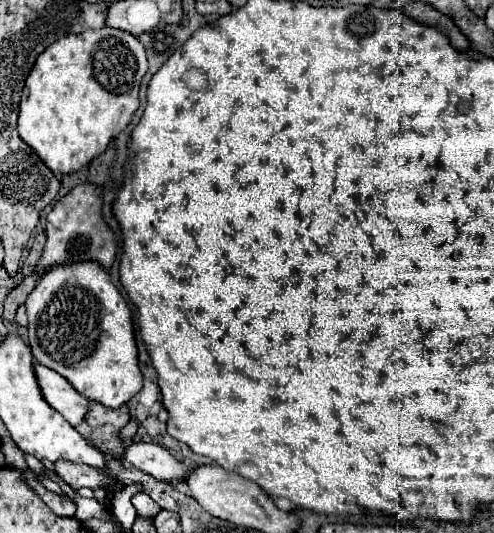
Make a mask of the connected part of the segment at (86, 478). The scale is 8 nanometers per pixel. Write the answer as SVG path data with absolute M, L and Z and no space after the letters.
M56 461L54 471L72 489L82 489L82 487L98 489L104 485L108 493L112 493L112 483L116 483L110 475L100 475L98 471L94 471L94 467L86 467L72 461Z

